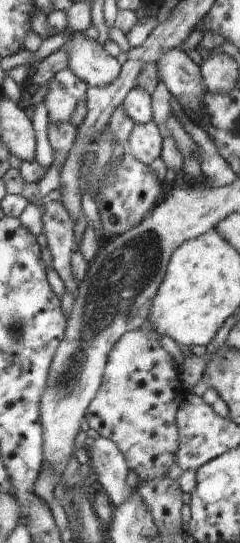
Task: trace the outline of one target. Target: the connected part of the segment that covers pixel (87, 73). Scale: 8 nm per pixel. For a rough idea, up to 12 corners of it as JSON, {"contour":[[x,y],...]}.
{"contour":[[73,32],[63,47],[68,68],[90,86],[121,69],[99,42]]}

